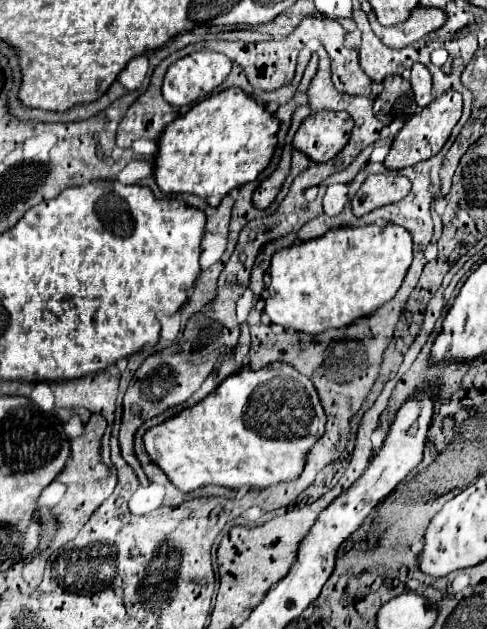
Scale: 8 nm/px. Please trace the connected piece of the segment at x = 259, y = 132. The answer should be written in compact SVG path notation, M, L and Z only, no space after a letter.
M227 88L219 94L209 96L195 104L185 116L179 116L171 122L161 140L157 142L159 154L155 158L155 180L163 192L175 194L195 194L207 200L211 206L219 206L223 196L227 196L233 188L239 188L251 180L255 180L271 162L273 152L277 148L277 132L279 120L251 96L247 96L241 88Z

